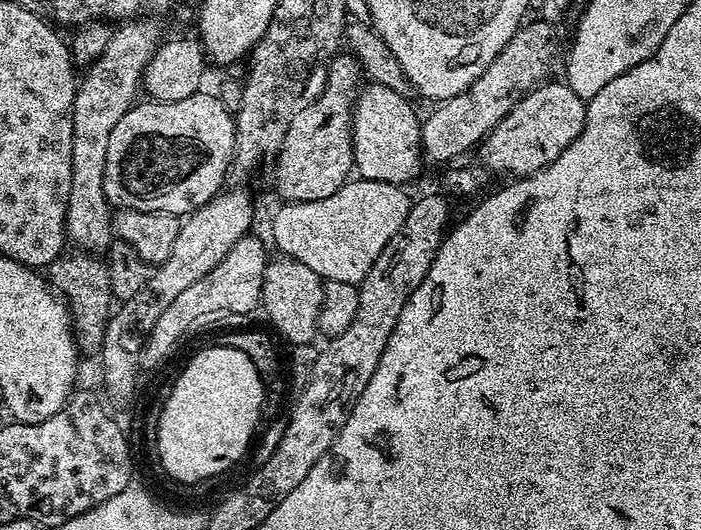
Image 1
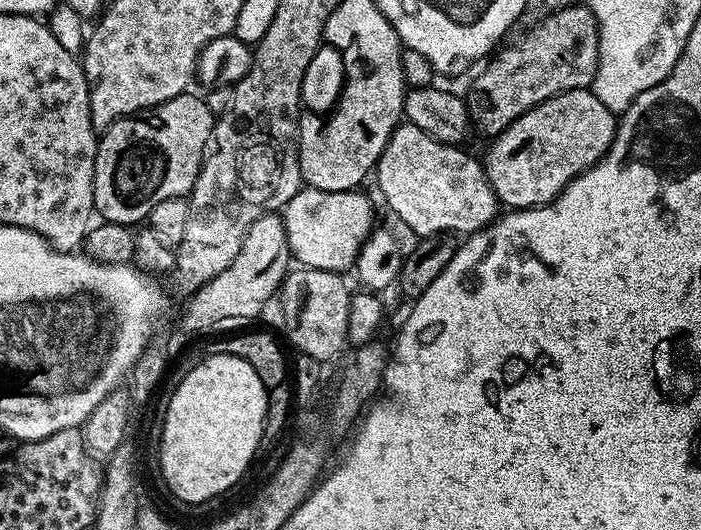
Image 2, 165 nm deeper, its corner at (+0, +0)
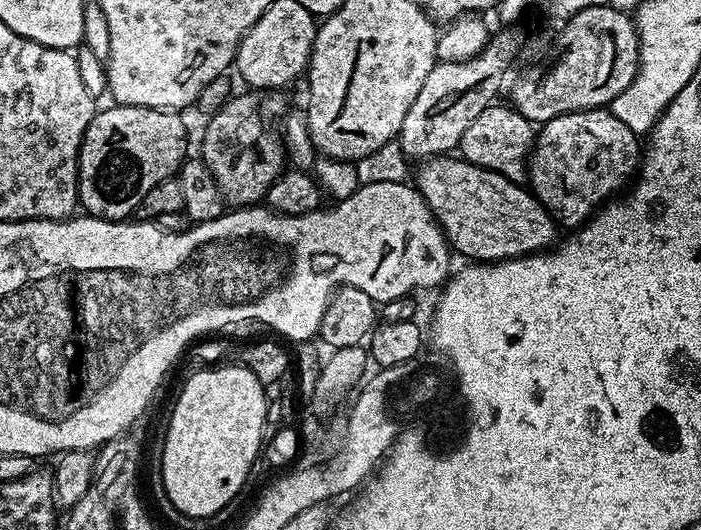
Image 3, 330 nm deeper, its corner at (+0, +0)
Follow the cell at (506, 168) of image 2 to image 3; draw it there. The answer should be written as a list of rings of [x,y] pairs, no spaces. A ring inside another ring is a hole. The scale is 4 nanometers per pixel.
[[[607,107],[578,110],[555,116],[539,129],[528,162],[526,180],[536,201],[552,215],[557,225],[561,229],[568,228],[564,230],[576,230],[587,224],[605,201],[619,193],[616,191],[623,186],[624,180],[631,181],[637,175],[641,159],[641,137],[630,130],[626,122],[618,122],[618,118]]]

